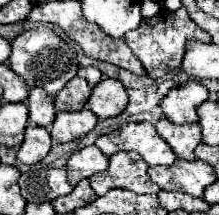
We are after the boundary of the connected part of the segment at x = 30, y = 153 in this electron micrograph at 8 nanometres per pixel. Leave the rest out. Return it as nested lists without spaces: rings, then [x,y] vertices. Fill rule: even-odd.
[[[29,122],[29,126],[25,128],[25,140],[21,144],[21,148],[17,150],[17,158],[23,164],[37,164],[41,162],[51,150],[51,136],[45,128],[41,126],[33,126],[33,122]]]

